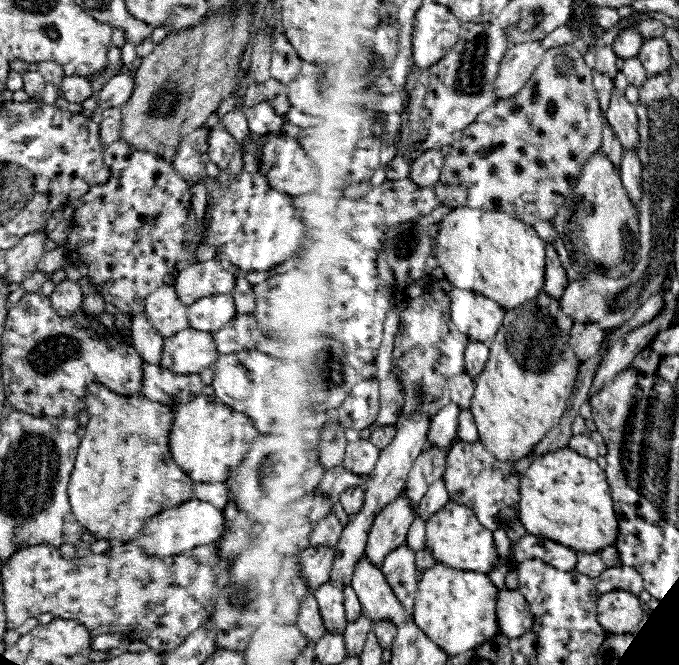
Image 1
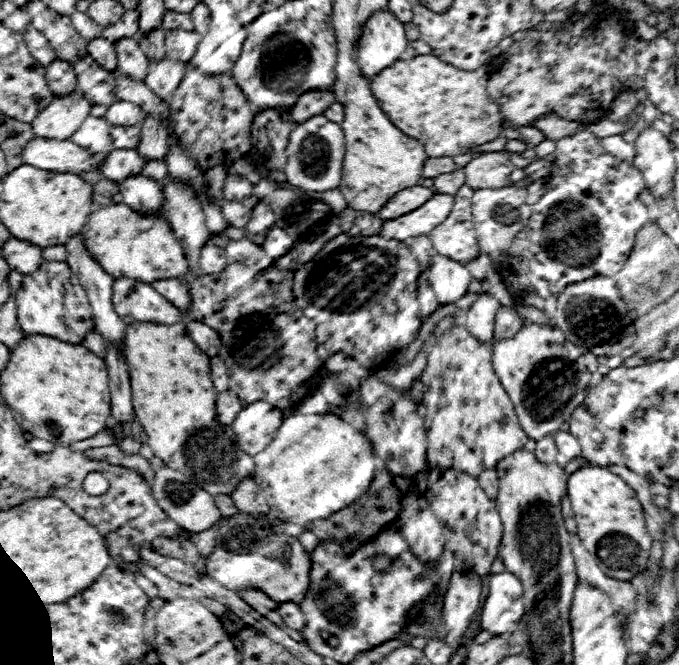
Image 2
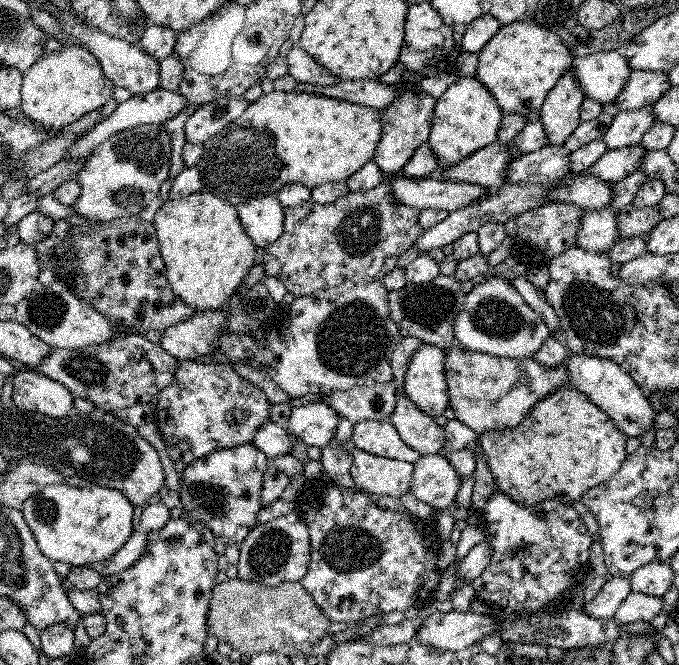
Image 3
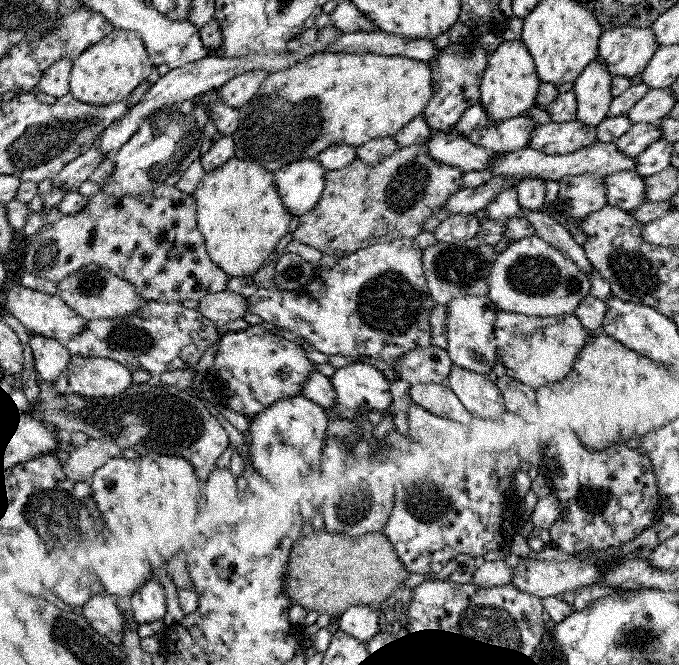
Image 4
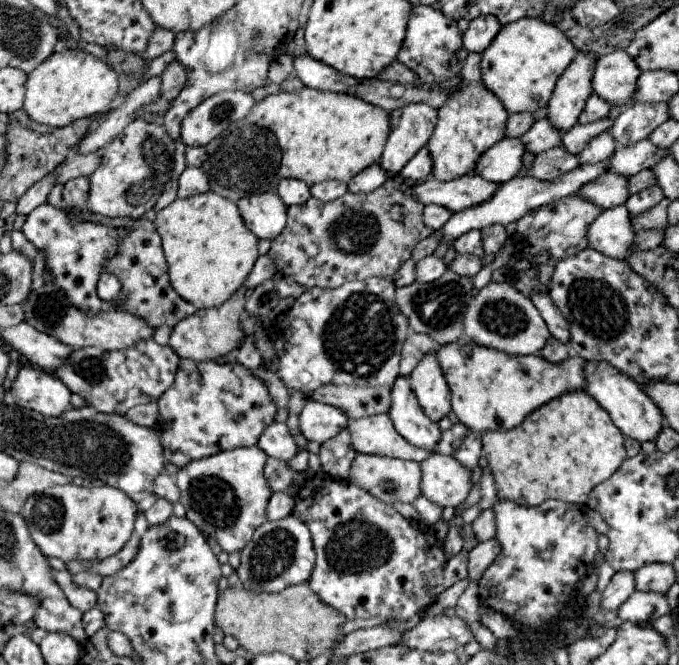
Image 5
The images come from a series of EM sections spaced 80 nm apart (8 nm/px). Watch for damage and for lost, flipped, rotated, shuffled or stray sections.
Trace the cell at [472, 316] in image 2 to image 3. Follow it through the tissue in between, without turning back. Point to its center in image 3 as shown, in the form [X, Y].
[273, 441]

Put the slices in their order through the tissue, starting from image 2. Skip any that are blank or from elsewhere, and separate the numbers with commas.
2, 5, 3, 4, 1

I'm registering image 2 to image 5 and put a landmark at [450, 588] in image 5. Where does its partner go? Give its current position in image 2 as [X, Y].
[600, 147]

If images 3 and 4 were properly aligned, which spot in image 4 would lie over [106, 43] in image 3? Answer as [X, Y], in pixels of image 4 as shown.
[148, 21]

